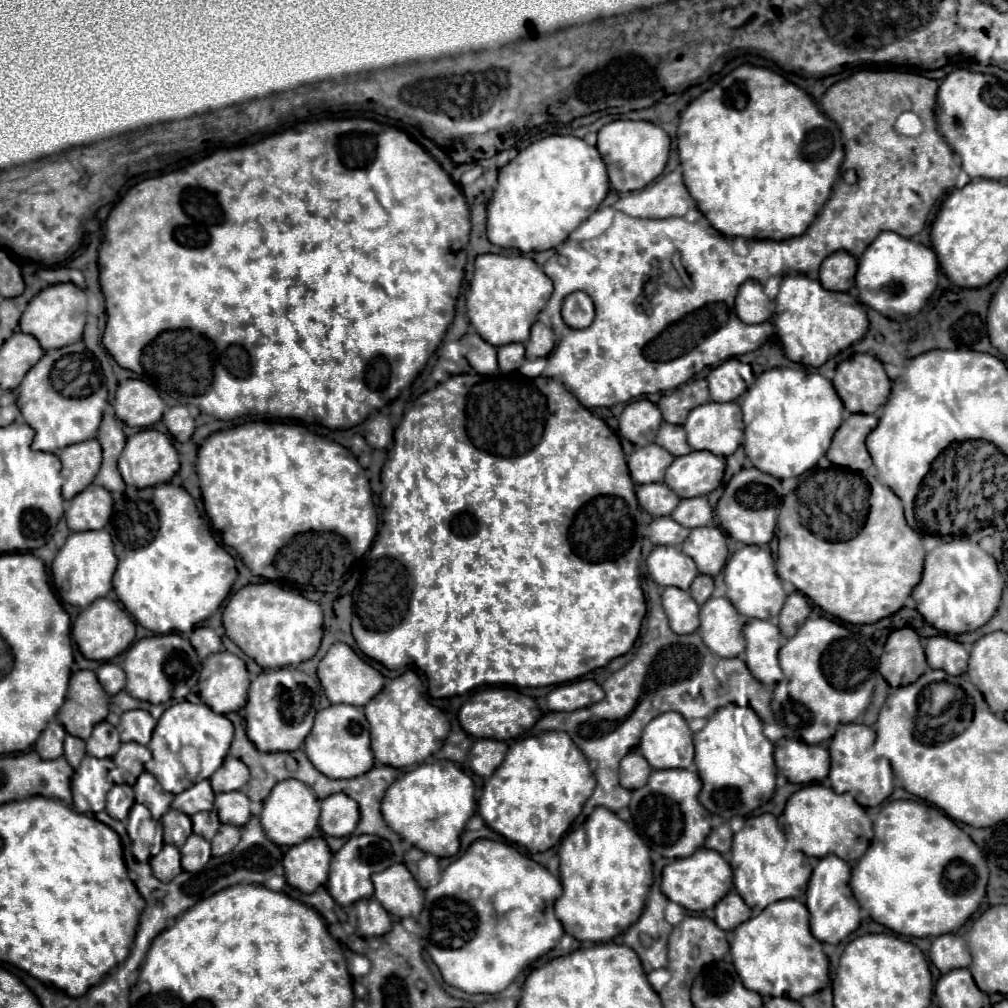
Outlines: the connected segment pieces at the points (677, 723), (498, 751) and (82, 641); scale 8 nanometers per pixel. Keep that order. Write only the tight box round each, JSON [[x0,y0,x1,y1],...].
[[642,712,694,768],[470,740,508,778],[72,598,136,660]]

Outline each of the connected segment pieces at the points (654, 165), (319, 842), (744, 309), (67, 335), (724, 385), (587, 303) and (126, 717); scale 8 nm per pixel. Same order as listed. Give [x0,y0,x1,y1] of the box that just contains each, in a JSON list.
[[598,120,670,192],[284,838,332,892],[736,280,772,324],[20,284,88,350],[708,358,755,402],[562,292,594,328],[120,710,156,744]]

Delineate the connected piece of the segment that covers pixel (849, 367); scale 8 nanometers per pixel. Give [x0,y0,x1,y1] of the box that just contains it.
[832,354,892,414]

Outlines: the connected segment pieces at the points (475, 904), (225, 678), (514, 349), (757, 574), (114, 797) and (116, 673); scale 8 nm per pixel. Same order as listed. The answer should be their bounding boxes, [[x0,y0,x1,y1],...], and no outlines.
[[418,840,562,994],[200,650,250,714],[498,344,524,372],[724,546,786,620],[106,784,134,820],[98,662,126,696]]

